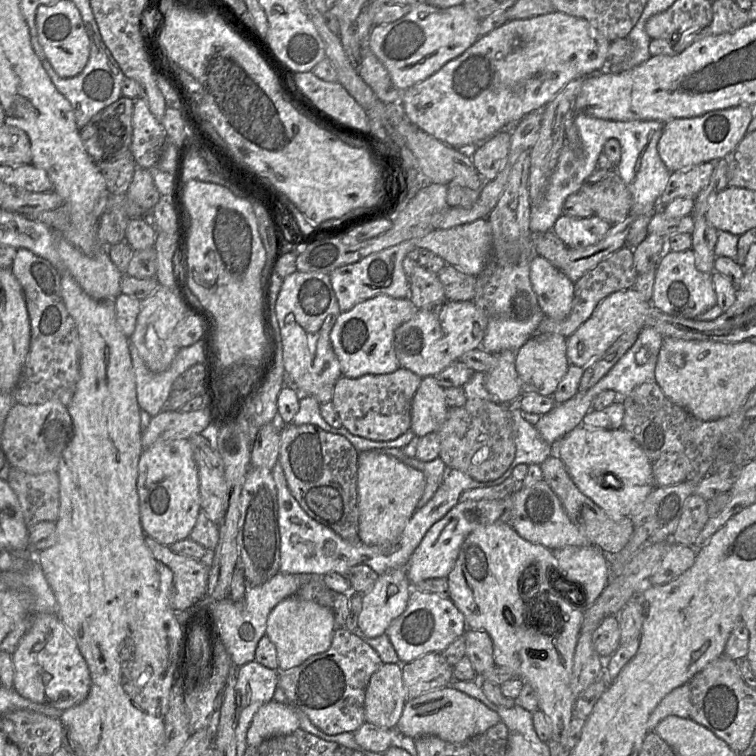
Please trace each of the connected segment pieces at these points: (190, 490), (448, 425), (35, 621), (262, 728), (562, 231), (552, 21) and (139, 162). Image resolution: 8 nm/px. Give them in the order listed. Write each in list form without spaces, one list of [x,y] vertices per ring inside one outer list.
[[[189,440],[158,441],[143,450],[138,463],[137,491],[145,535],[167,546],[189,538],[201,511],[198,467]]]
[[[480,398],[467,399],[462,407],[448,407],[445,422],[437,431],[440,454],[448,468],[457,469],[479,482],[501,477],[516,454],[515,426],[507,405]]]
[[[56,613],[33,615],[30,628],[11,655],[13,688],[24,698],[64,711],[87,697],[91,687],[88,665],[75,638]]]
[[[271,700],[255,713],[246,736],[248,746],[259,745],[273,736],[287,735],[300,728],[292,705]]]
[[[562,214],[556,220],[552,231],[567,247],[580,249],[601,241],[611,226],[596,215],[574,218]]]
[[[553,11],[548,14],[535,16],[528,19],[509,20],[502,26],[492,30],[471,45],[464,53],[457,58],[450,60],[442,68],[412,87],[401,92],[400,102],[404,107],[409,121],[422,131],[433,136],[437,140],[456,149],[476,148],[484,141],[494,136],[501,130],[509,130],[523,117],[533,111],[541,111],[553,97],[571,80],[578,77],[586,77],[600,69],[606,69],[608,62],[608,49],[610,43],[602,36],[589,22],[582,18],[570,16],[561,12]]]
[[[140,97],[132,100],[134,100],[134,111],[131,154],[137,167],[149,169],[158,162],[167,135],[145,100]]]

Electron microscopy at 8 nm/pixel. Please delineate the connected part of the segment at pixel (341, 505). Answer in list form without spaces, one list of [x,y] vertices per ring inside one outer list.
[[[281,424],[279,462],[288,487],[304,511],[350,542],[359,541],[358,457],[353,444],[314,424]]]

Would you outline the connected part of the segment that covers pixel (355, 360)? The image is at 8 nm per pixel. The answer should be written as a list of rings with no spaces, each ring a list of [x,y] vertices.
[[[378,295],[358,303],[348,312],[341,312],[330,332],[330,341],[342,376],[359,378],[366,374],[388,374],[400,368],[394,349],[395,331],[418,311],[410,299]]]

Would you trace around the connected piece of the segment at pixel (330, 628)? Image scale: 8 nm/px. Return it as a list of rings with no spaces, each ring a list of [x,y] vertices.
[[[291,595],[279,602],[268,616],[266,635],[277,650],[279,668],[286,671],[301,665],[309,657],[327,651],[332,643],[336,626],[332,608]]]

